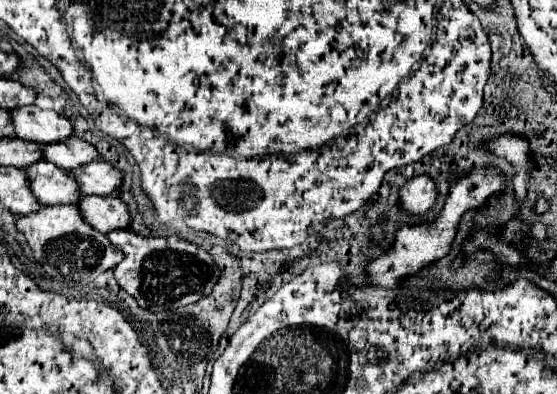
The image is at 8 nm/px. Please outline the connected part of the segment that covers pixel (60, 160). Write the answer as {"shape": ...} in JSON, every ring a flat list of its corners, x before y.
{"shape":[[76,137,68,139,68,143,56,143,56,147,44,147,44,159,52,161,56,167,72,171,86,163,100,161,100,153,94,145]]}

